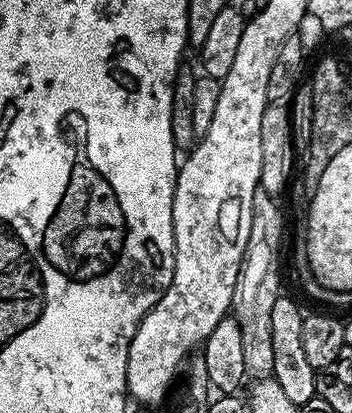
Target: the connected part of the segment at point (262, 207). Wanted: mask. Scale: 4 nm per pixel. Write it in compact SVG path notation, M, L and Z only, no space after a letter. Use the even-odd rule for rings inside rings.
M259 189L254 193L254 205L250 213L250 237L238 269L238 281L234 285L231 314L242 329L242 350L246 357L246 369L252 377L271 376L274 369L274 345L270 342L270 312L274 301L282 294L280 287L280 242L284 239L284 211L273 196Z

